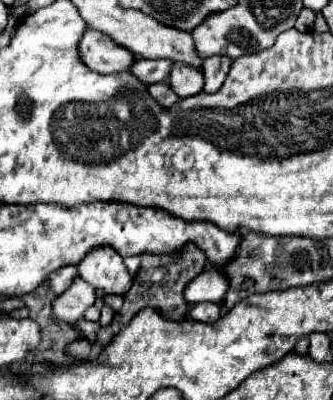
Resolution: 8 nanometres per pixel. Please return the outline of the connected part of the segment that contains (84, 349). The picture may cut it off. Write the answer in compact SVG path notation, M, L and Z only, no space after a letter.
M82 337L82 339L74 341L72 345L68 345L68 353L78 355L78 357L86 357L90 353L90 347L92 347L92 343L86 337Z

